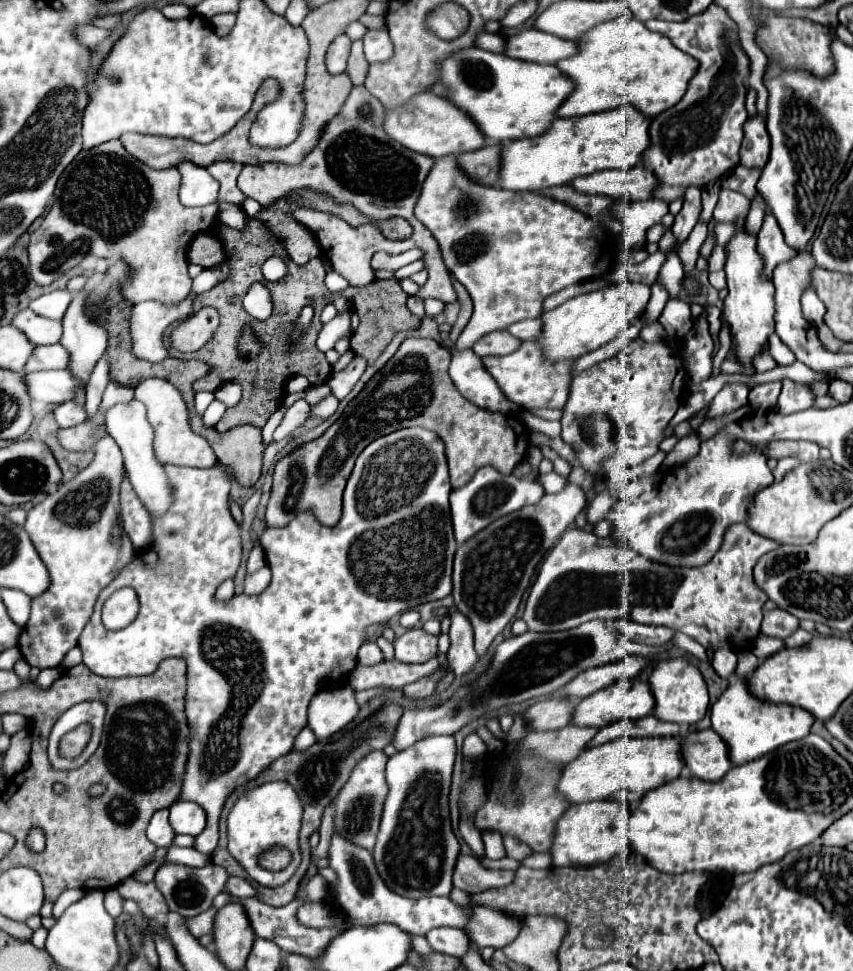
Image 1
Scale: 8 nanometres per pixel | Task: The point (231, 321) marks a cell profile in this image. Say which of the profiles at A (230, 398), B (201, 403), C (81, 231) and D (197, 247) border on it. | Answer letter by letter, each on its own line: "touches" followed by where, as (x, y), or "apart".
A: touches (226, 382)
B: touches (205, 390)
C: touches (194, 302)
D: touches (220, 241)

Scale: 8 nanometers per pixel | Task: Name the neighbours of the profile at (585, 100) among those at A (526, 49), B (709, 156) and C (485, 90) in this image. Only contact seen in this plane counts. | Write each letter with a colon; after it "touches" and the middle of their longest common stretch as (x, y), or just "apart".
A: touches (571, 55)
B: touches (682, 51)
C: touches (571, 93)

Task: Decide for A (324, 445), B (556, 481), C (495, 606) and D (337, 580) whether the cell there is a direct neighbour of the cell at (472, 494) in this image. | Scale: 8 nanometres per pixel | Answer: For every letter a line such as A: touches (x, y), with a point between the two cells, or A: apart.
A: touches (483, 467)
B: touches (542, 487)
C: touches (500, 517)
D: touches (451, 518)

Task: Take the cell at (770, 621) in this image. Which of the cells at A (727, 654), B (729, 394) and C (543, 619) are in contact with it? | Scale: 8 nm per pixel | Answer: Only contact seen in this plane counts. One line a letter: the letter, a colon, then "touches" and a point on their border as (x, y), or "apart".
A: apart
B: apart
C: touches (761, 622)

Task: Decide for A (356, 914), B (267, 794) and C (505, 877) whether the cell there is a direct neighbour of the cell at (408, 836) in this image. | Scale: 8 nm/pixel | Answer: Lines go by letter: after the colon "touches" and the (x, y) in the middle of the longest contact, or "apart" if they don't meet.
A: touches (394, 891)
B: apart
C: touches (453, 870)

